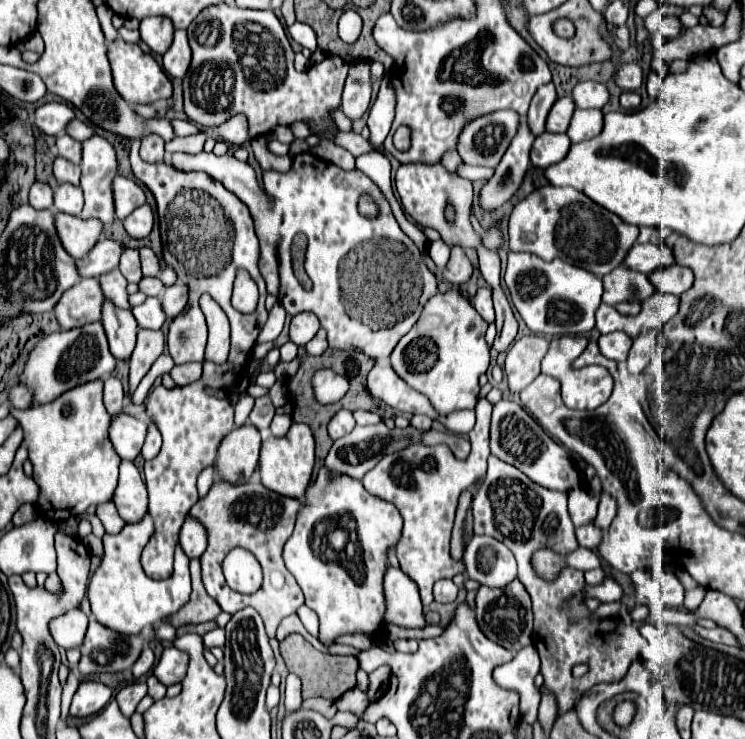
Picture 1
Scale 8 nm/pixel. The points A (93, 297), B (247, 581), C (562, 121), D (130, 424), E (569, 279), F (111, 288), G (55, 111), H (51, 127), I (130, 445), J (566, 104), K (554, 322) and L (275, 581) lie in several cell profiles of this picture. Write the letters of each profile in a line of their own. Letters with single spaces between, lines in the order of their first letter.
A
B
C J
D I
E K
F
G H
L

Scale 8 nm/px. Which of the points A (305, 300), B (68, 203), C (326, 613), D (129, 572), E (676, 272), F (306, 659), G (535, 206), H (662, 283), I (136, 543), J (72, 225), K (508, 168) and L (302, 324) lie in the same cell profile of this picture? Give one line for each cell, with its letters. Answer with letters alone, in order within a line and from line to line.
A
B
C
D I
E H
F
G
J
K
L

